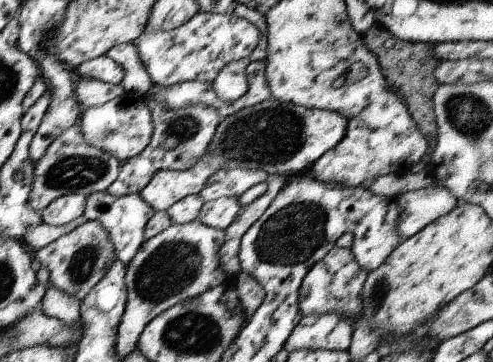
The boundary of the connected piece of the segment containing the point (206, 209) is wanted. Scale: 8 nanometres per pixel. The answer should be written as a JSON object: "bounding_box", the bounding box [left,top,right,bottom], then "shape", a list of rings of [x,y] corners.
{"bounding_box":[197,197,240,230],"shape":[[[221,197],[204,202],[197,218],[204,225],[225,230],[236,219],[240,208],[237,197]]]}

